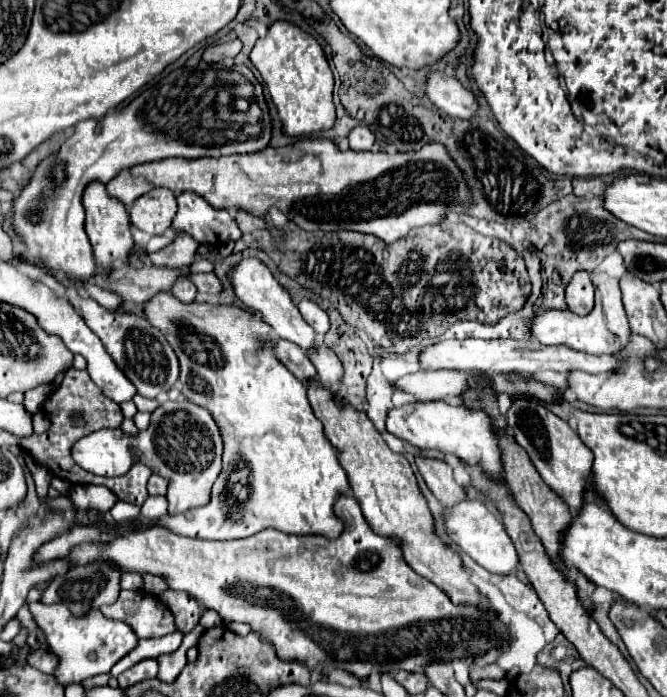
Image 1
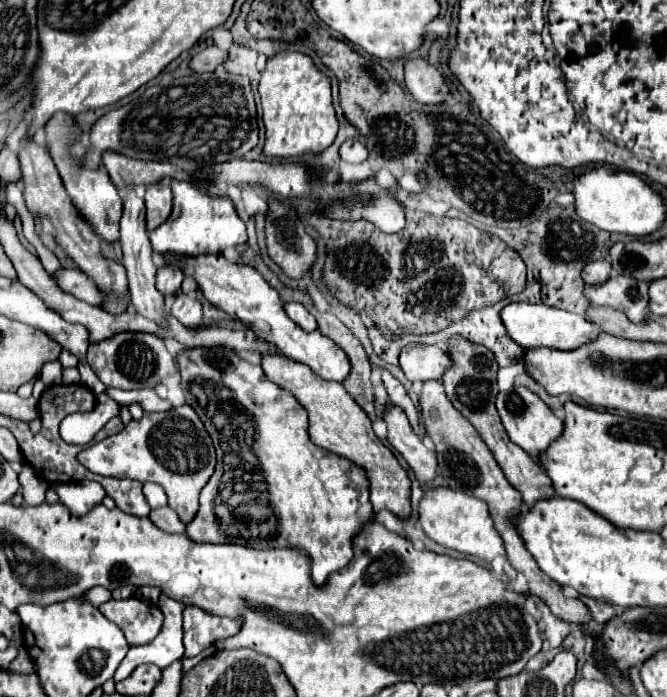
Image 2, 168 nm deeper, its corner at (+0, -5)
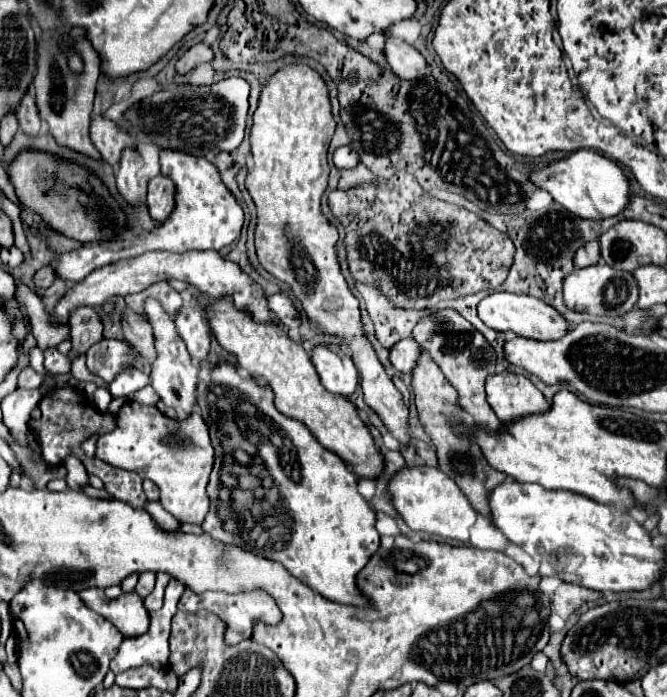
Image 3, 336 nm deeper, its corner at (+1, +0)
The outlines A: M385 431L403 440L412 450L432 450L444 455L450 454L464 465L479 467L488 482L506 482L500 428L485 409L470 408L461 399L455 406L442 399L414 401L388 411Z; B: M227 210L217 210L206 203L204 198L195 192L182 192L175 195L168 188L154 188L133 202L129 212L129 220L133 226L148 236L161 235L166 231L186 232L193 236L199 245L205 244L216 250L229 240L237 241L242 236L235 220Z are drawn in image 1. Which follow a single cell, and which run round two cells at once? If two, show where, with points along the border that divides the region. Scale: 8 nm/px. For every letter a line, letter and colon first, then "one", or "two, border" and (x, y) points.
A: one
B: two, border (177, 195), (176, 211), (170, 229)

